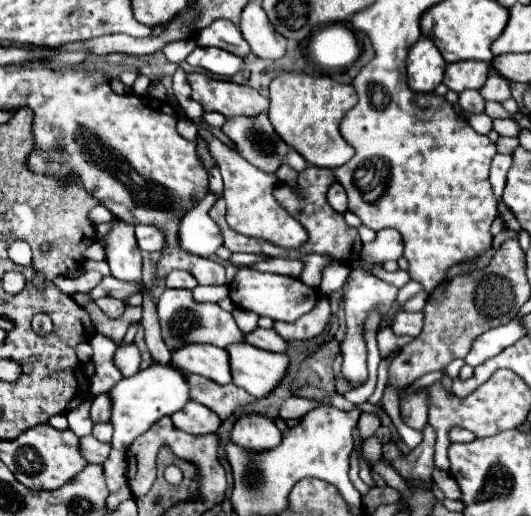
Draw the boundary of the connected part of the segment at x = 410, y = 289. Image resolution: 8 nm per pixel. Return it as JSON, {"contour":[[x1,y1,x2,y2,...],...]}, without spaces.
{"contour":[[409,281,405,286,400,288,396,299,396,302,401,305,401,308,398,310,398,313,402,311,402,306,407,300,409,300,422,290,422,285,415,281]]}

